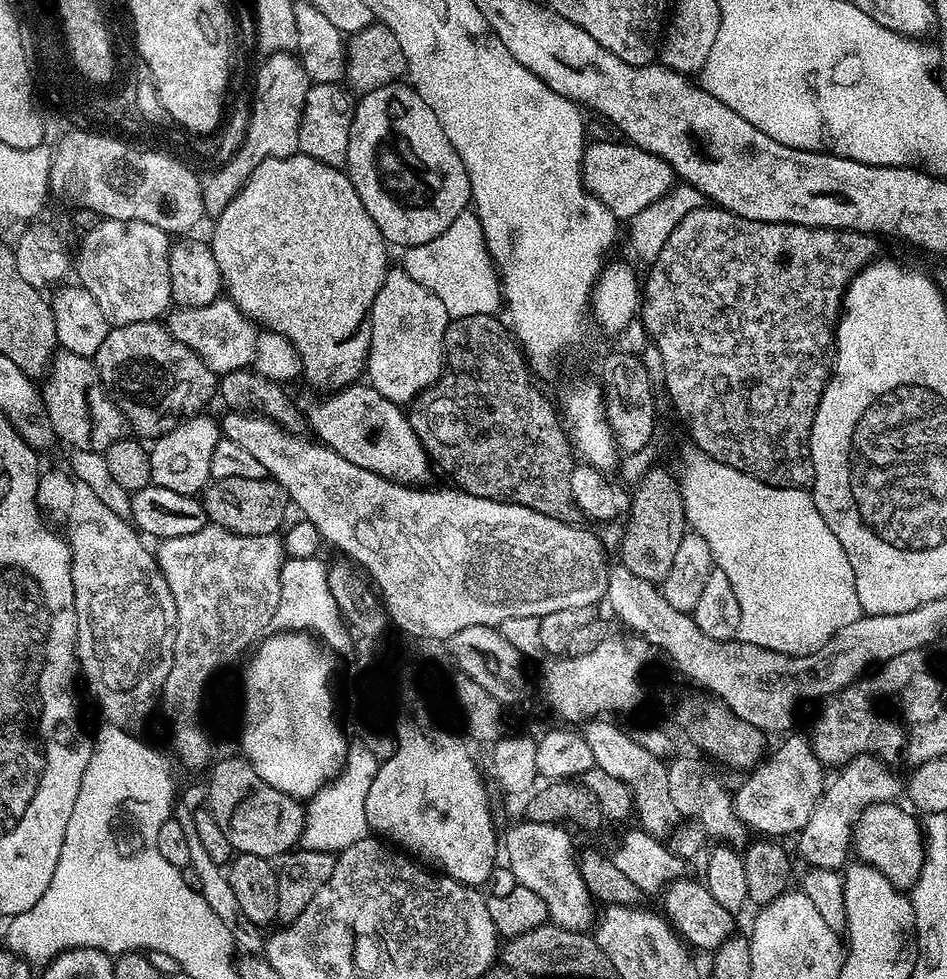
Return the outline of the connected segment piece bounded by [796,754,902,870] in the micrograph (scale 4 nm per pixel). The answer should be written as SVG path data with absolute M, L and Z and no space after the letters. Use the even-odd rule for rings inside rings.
M871 754L852 759L850 763L839 769L840 774L825 787L815 812L810 821L797 835L798 852L813 868L838 870L841 869L850 856L852 828L861 814L874 804L891 803L902 792L902 782L896 778L895 772L879 757Z

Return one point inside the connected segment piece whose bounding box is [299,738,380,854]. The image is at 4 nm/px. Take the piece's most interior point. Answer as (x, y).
(335, 819)

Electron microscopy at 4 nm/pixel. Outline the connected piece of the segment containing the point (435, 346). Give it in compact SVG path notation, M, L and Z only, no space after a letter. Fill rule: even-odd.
M389 267L386 278L374 298L374 306L370 313L370 331L368 333L368 363L366 380L374 390L388 398L390 402L407 406L413 398L422 394L439 376L444 373L444 335L449 322L446 306L426 286L414 282L403 267Z

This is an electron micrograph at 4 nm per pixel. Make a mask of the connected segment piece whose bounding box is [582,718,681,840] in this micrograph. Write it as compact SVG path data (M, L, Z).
M589 719L582 728L582 735L590 747L595 767L613 775L631 791L633 811L641 831L659 840L669 837L679 825L681 817L669 795L667 763L642 748L634 736L631 737L616 725L604 720L607 719Z

